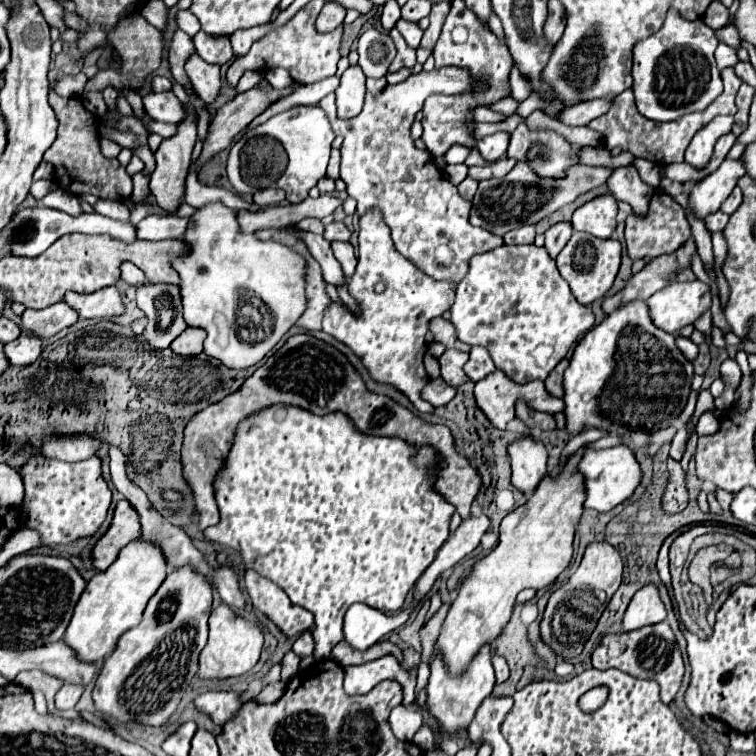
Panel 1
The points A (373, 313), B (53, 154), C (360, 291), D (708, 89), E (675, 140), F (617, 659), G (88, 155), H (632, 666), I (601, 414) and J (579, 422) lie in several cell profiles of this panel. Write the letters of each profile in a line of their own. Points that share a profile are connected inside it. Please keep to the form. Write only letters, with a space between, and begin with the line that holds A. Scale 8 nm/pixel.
A C
B G
D
E
F H
I J

